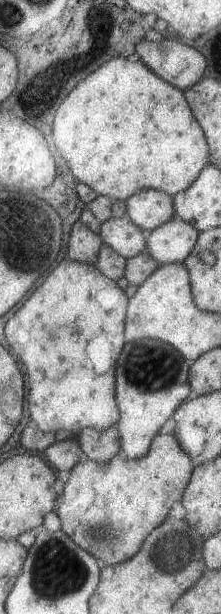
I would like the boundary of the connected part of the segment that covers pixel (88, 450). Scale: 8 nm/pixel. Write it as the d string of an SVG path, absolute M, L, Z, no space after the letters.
M118 425L107 430L87 427L77 437L85 457L98 463L109 462L123 452L122 434Z

